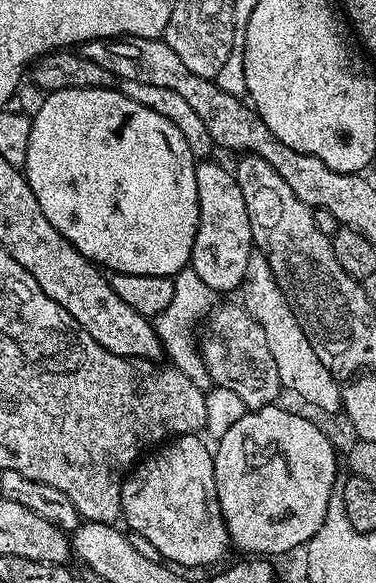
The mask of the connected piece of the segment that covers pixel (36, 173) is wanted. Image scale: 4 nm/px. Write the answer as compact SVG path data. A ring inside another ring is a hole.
M78 87L77 89L61 89L52 91L39 107L39 112L31 119L29 133L29 157L25 174L33 189L33 197L39 199L41 213L49 217L49 225L70 241L86 259L106 269L108 272L121 274L153 274L174 277L188 266L191 261L191 250L195 240L195 230L199 224L199 202L197 201L197 177L195 164L185 137L179 135L177 125L173 125L161 113L153 113L153 109L145 109L137 101L125 97L122 90L111 87Z

